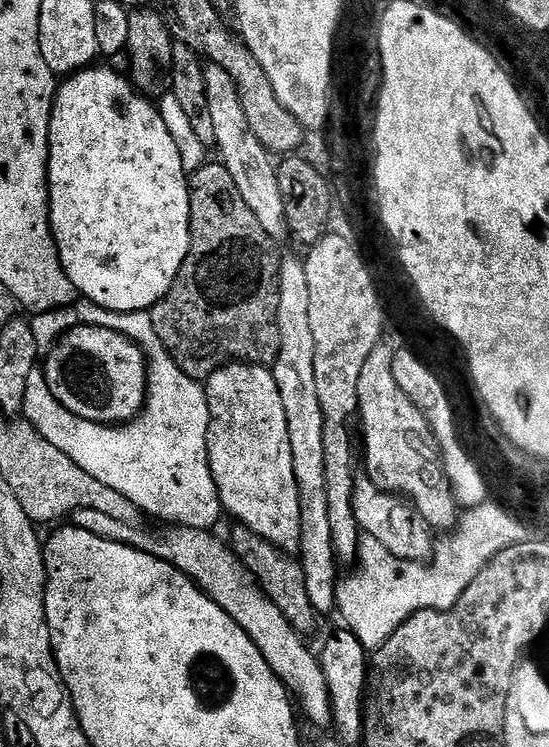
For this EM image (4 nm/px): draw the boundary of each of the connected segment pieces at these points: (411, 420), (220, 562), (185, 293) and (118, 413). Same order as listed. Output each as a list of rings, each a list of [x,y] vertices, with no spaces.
[[[377,346],[366,358],[362,374],[358,377],[358,425],[360,424],[361,430],[364,431],[364,464],[368,467],[369,478],[372,479],[369,480],[371,487],[407,500],[429,529],[451,529],[458,520],[458,505],[450,495],[450,488],[446,483],[440,445],[436,442],[436,436],[433,435],[428,420],[410,402],[410,398],[402,394],[402,388],[394,382],[392,358],[391,351],[387,352],[384,346]]]
[[[98,510],[73,512],[70,524],[78,530],[86,530],[86,534],[106,538],[106,542],[128,544],[131,548],[148,552],[160,560],[165,560],[167,564],[172,564],[255,642],[264,660],[272,667],[273,674],[284,683],[284,687],[294,697],[299,711],[300,708],[304,711],[304,716],[310,723],[317,724],[320,728],[326,727],[327,724],[329,727],[333,723],[328,683],[317,653],[308,652],[307,646],[300,641],[303,640],[301,633],[293,630],[282,610],[278,610],[271,598],[264,595],[259,584],[244,580],[248,569],[225,541],[223,544],[218,537],[212,536],[216,534],[202,528],[179,526],[164,526],[161,527],[161,532],[147,532],[144,526],[117,522]]]
[[[205,162],[196,172],[191,173],[188,182],[188,193],[190,194],[190,230],[192,231],[192,241],[190,250],[186,254],[186,262],[178,270],[170,290],[161,298],[154,307],[151,308],[152,321],[154,322],[154,334],[158,334],[158,342],[162,342],[164,349],[174,358],[178,367],[190,378],[201,382],[207,381],[218,369],[225,364],[262,364],[271,366],[276,363],[276,355],[280,349],[280,335],[276,325],[276,315],[278,314],[278,298],[280,297],[280,286],[278,283],[278,255],[274,249],[274,241],[262,230],[262,222],[254,218],[254,210],[246,206],[246,201],[242,194],[238,194],[238,186],[234,186],[234,178],[230,178],[230,170],[226,170],[223,163]]]
[[[82,324],[64,333],[47,356],[42,371],[50,394],[79,420],[115,426],[128,423],[143,410],[148,366],[143,352],[130,338],[114,330]]]

